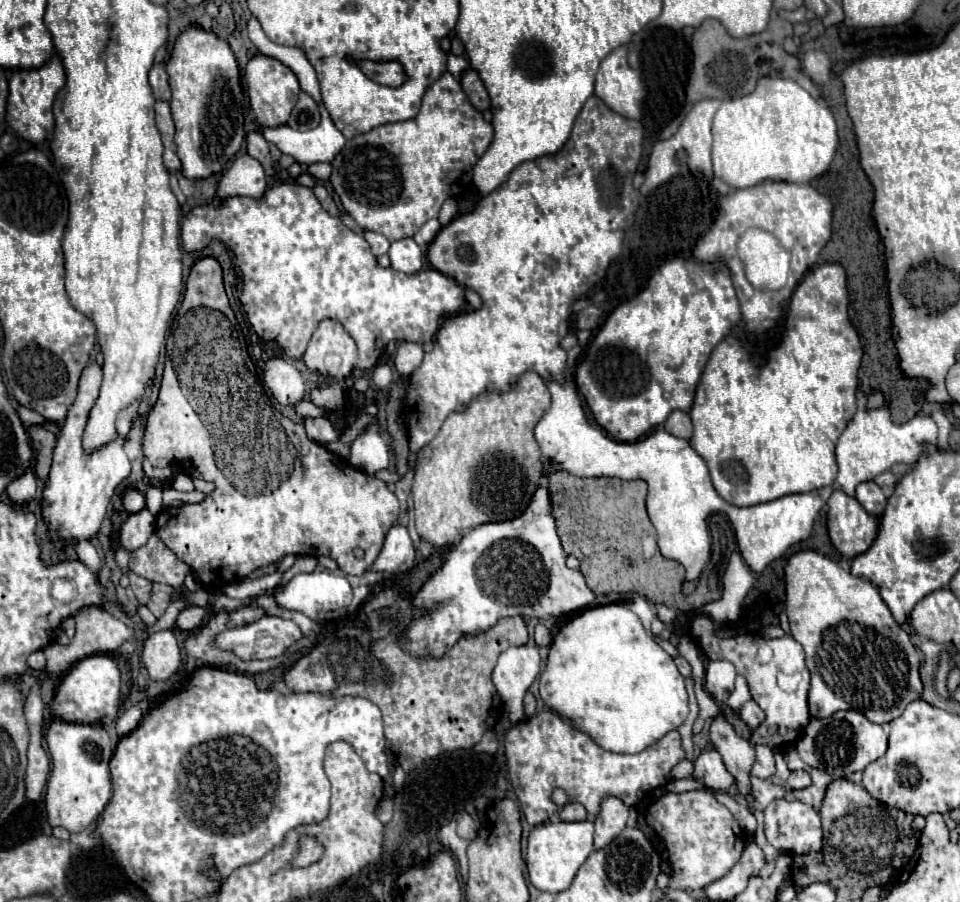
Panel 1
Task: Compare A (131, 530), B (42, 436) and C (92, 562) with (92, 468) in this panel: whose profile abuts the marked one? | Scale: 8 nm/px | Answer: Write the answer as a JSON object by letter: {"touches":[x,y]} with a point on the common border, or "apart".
{"A":"apart","B":{"touches":[51,458]},"C":{"touches":[81,541]}}

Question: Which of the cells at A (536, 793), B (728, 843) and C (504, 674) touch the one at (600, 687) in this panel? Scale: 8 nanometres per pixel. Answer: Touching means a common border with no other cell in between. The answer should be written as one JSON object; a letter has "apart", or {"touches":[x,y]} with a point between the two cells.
{"A":{"touches":[598,742]},"B":"apart","C":{"touches":[540,671]}}

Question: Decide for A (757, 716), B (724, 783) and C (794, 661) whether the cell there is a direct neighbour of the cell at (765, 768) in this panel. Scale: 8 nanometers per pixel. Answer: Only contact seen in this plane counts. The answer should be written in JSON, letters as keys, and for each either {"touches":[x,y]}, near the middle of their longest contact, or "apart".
{"A":"apart","B":"apart","C":{"touches":[765,745]}}

